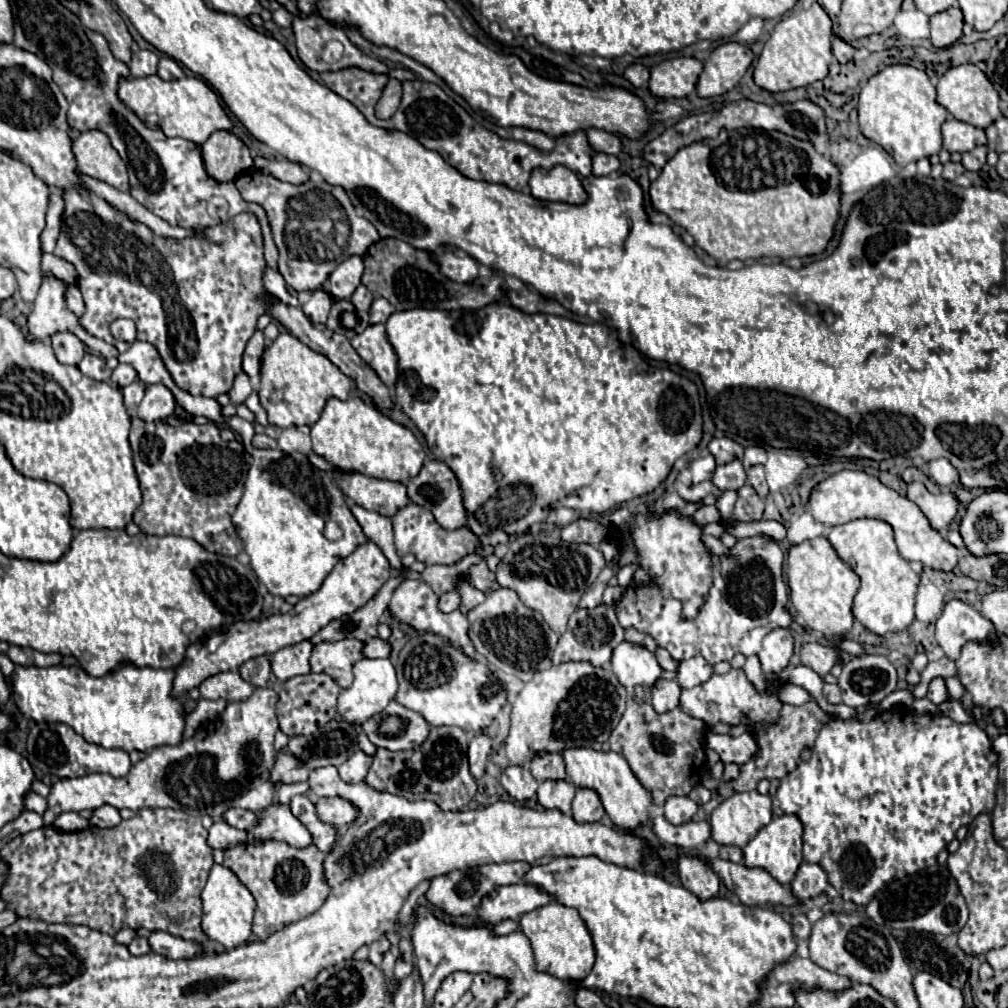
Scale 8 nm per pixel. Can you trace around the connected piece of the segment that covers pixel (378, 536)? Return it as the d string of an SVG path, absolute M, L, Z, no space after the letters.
M351 504L351 512L353 512L355 520L361 524L365 536L383 550L383 554L389 560L391 568L399 570L403 564L401 564L401 556L395 552L391 520L387 516L381 516L377 512L373 512L373 510L365 510L359 504Z

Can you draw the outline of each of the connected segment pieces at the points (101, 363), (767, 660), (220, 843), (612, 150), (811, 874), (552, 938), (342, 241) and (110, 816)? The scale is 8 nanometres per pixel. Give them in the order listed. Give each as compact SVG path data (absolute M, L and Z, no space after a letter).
M87 352L87 354L83 356L83 360L79 362L79 370L81 370L85 376L93 378L93 380L109 382L109 378L111 378L111 370L107 368L105 358L103 358L103 356L97 356L97 354L89 354L89 352Z
M775 628L771 630L765 640L763 640L763 648L757 654L761 660L761 668L765 674L769 672L779 672L783 670L791 656L793 656L793 636L791 630L787 628Z
M213 822L213 826L209 828L209 838L207 838L209 846L219 850L227 850L245 840L247 840L247 832L231 828L229 824L223 824L223 822Z
M591 128L591 130L587 130L587 138L589 138L589 144L593 146L593 150L599 150L599 152L607 152L607 154L617 156L623 148L619 136L611 134L611 132L605 132L605 130Z
M803 862L797 870L795 880L791 882L791 890L797 900L815 898L815 896L823 894L829 886L831 884L829 884L823 868L819 868L817 864L811 864L811 862Z
M553 900L547 906L523 914L519 924L521 932L531 940L537 970L549 972L561 980L577 980L577 982L589 976L595 964L595 946L583 918L577 914L575 908L567 908Z
M247 170L235 180L235 184L247 202L255 202L265 208L273 240L279 250L279 272L285 278L285 284L297 292L313 292L321 288L333 268L353 254L363 256L363 252L379 240L375 226L355 214L347 194L323 180L313 178L307 184L295 186L257 170Z
M105 804L105 806L97 808L97 810L93 810L93 818L89 822L99 826L99 828L115 828L121 822L121 816L119 816L117 808Z

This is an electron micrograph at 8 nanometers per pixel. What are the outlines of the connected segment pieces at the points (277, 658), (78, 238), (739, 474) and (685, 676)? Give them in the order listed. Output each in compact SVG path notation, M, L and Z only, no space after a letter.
M303 640L295 646L281 648L271 656L271 668L279 682L285 682L299 674L309 674L309 656L311 656L313 644L309 640Z
M85 188L65 190L63 196L63 226L53 254L73 262L77 268L77 286L87 306L85 316L79 318L81 326L89 334L117 346L119 352L125 352L131 344L115 340L109 324L115 318L131 318L137 324L137 340L151 342L159 350L165 368L181 390L207 398L227 394L235 376L241 372L239 360L243 358L243 348L251 332L257 330L257 318L267 311L263 299L271 296L261 284L265 268L263 236L255 214L237 214L215 228L198 230L194 237L171 240L155 236L145 224L131 220Z
M733 460L729 464L717 466L713 484L721 490L739 490L741 486L747 484L747 474L743 470L743 464L739 460Z
M693 656L691 660L679 662L677 682L681 688L693 688L707 682L713 676L713 666L703 660L703 656Z

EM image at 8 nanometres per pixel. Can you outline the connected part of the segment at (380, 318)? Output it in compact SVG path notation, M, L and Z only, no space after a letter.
M377 298L373 304L371 304L371 324L379 324L379 322L387 322L387 318L395 312L395 306L393 304L387 304L387 300L383 298Z

